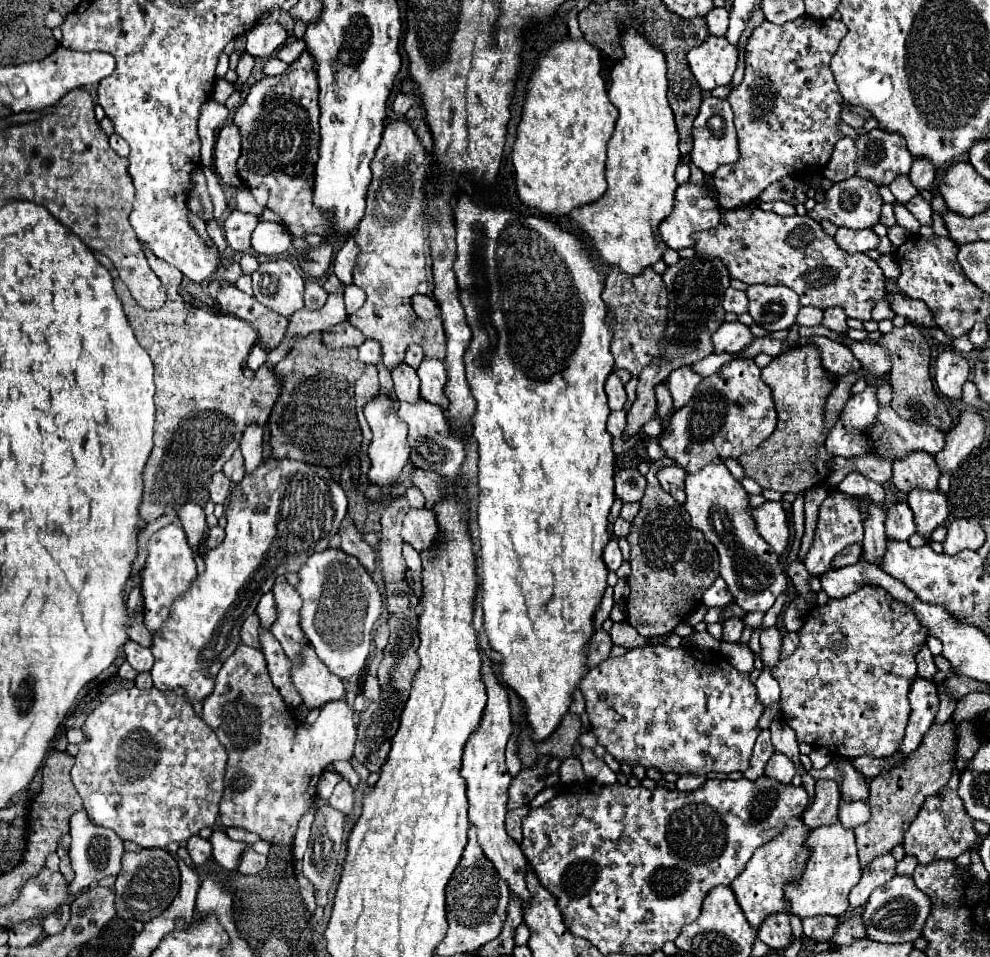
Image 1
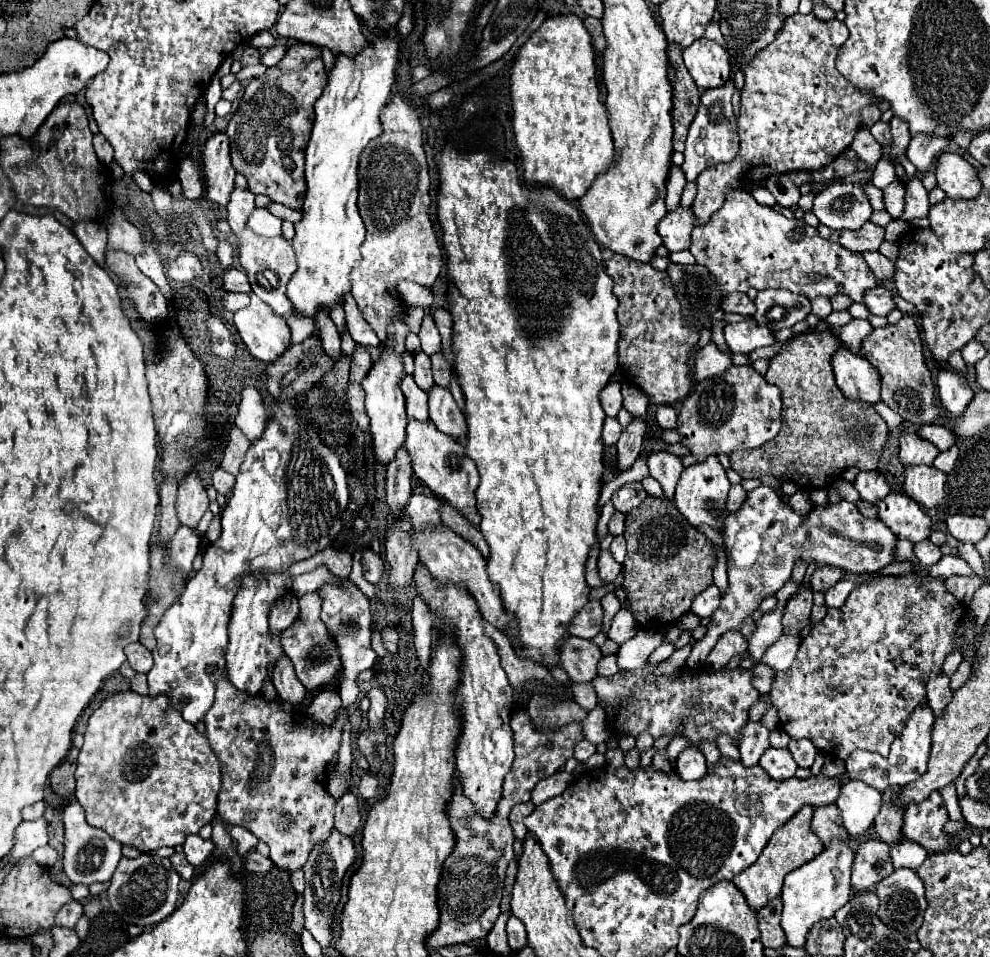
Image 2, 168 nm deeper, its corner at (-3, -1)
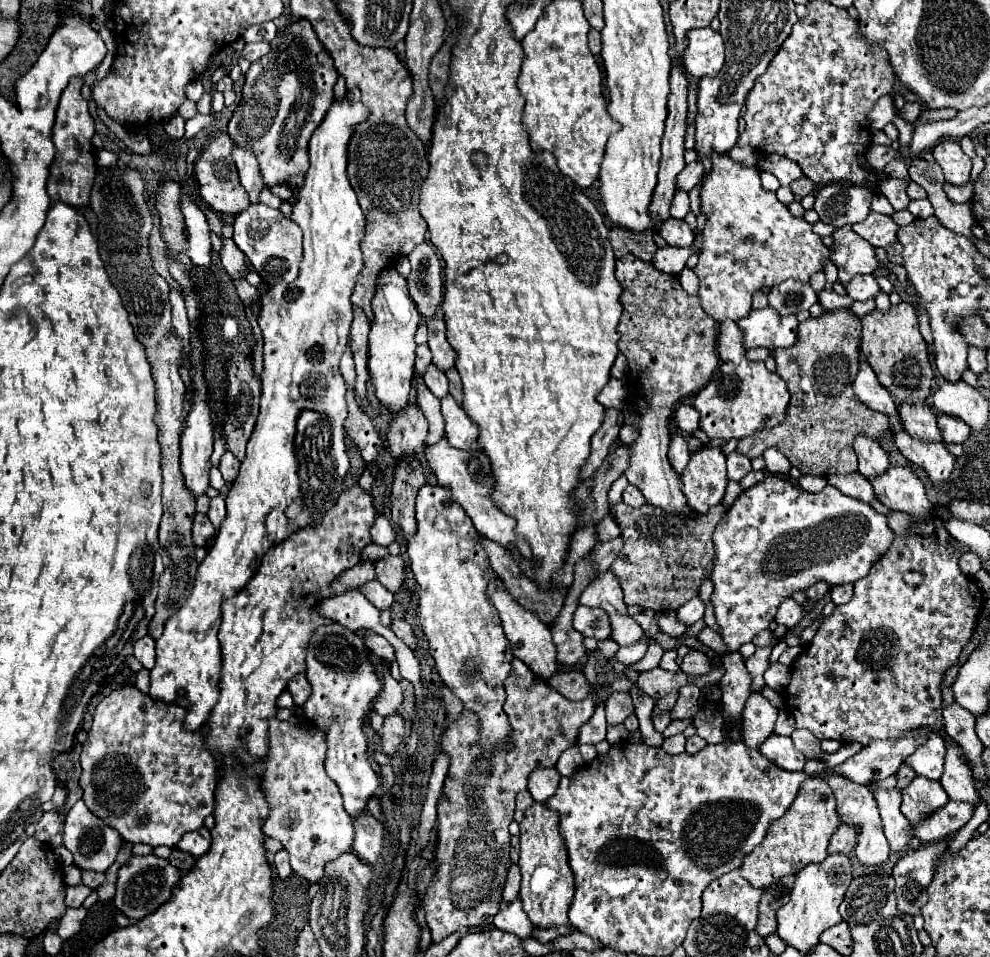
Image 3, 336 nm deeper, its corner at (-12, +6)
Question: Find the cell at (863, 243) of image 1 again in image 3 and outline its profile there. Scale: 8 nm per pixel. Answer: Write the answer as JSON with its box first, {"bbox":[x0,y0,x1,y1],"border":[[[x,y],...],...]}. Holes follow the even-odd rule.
{"bbox":[852,212,898,248],"border":[[[870,212],[866,220],[858,222],[852,226],[852,230],[862,236],[864,240],[868,240],[872,246],[876,248],[886,248],[888,244],[896,242],[896,232],[898,232],[898,224],[884,214],[876,214]]]}

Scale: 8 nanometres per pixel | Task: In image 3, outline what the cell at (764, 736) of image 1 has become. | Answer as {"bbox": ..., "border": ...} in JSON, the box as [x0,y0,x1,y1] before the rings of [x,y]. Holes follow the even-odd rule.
{"bbox":[742,692,778,748],"border":[[[754,692],[746,706],[744,706],[744,730],[742,730],[742,740],[748,748],[758,748],[762,740],[766,740],[772,730],[774,722],[778,718],[778,708],[774,708],[762,694]]]}

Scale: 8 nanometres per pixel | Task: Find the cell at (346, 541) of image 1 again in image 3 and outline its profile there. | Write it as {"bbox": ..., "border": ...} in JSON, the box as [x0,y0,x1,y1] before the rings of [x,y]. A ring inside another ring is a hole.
{"bbox":[374,556,404,592],"border":[[[388,556],[384,560],[374,562],[376,580],[384,584],[390,592],[398,592],[404,582],[404,560],[402,556]]]}

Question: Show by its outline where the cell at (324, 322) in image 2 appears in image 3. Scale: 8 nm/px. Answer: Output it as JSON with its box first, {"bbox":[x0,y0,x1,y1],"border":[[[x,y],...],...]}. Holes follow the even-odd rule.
{"bbox":[346,392,382,464],"border":[[[348,392],[348,418],[346,418],[346,432],[348,436],[358,444],[362,458],[370,464],[378,458],[378,450],[382,446],[378,432],[374,430],[368,416],[364,416],[358,408],[358,402],[354,400],[352,392]]]}

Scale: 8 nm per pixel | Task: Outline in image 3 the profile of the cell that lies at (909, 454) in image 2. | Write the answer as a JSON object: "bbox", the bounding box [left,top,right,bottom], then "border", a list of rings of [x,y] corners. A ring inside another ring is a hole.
{"bbox":[898,400,942,442],"border":[[[904,400],[904,402],[900,402],[898,414],[904,422],[904,428],[912,436],[922,438],[926,442],[942,442],[940,430],[936,426],[936,414],[934,414],[928,400],[918,400],[914,404]]]}

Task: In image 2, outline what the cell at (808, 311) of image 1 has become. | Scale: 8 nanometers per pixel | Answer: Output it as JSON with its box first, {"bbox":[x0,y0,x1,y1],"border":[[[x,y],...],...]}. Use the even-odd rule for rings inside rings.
{"bbox":[811,297,833,321],"border":[[[815,297],[815,299],[811,299],[811,305],[813,305],[811,313],[817,315],[819,321],[823,321],[823,319],[833,311],[833,309],[831,309],[831,303],[829,303],[827,297]]]}

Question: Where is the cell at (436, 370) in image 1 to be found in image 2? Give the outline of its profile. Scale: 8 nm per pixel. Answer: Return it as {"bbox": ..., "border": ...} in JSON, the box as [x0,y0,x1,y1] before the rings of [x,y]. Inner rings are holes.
{"bbox":[427,385,465,439],"border":[[[433,385],[427,391],[427,395],[429,395],[429,419],[437,425],[437,429],[447,435],[453,435],[455,439],[463,437],[465,417],[459,411],[449,389]]]}

